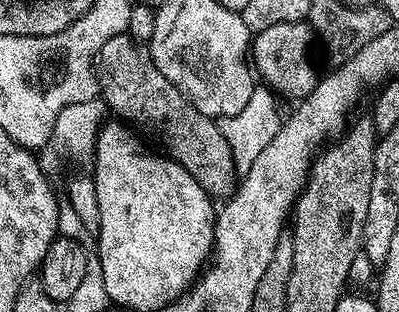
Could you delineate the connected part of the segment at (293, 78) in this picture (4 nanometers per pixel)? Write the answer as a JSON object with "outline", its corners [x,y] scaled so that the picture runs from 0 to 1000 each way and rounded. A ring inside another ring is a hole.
{"outline":[[[774,64],[662,87],[662,99],[634,109],[632,119],[634,231],[652,250],[654,269],[689,301],[709,298],[717,311],[737,311],[734,317],[782,304],[802,256],[802,234],[787,224],[787,208],[777,199],[777,141],[784,147],[789,131]]]}

